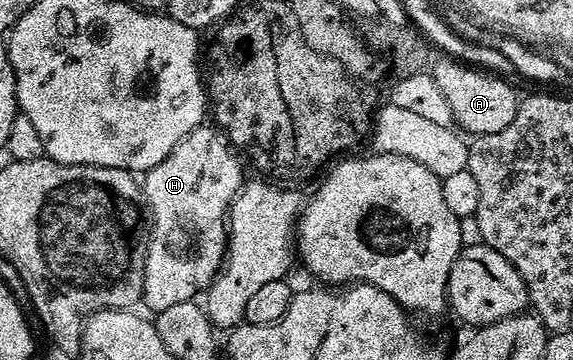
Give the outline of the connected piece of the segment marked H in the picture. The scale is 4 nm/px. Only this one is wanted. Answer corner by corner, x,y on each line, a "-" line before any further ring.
201,126
186,134
158,166
143,173
142,200
150,213
151,227
153,224
160,236
172,236
180,228
196,236
196,249
189,256
175,252
168,244
156,244
153,248
151,245
147,249
142,304
149,308
149,313
161,312
178,302
196,300
214,283
228,252
228,210
240,191
237,183
232,149
212,126

